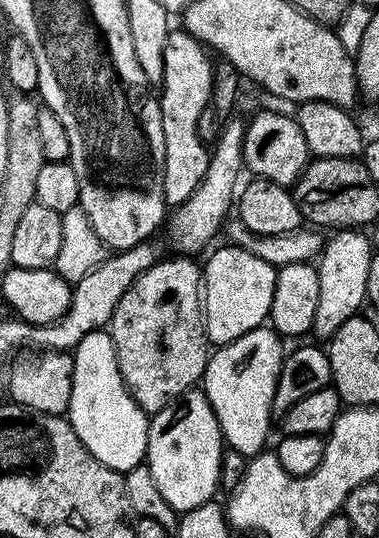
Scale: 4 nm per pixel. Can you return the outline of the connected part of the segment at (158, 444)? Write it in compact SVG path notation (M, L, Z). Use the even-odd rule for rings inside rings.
M195 386L189 392L180 394L168 406L149 417L148 446L144 463L150 467L152 479L156 481L156 490L160 490L164 502L181 514L201 504L209 504L215 499L214 491L219 491L222 478L222 453L224 441L216 414L208 402L205 391Z

